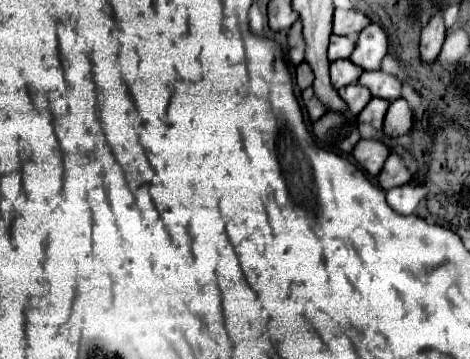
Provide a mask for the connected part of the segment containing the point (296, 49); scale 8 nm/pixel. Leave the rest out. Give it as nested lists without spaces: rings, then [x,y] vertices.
[[[296,21],[288,33],[288,57],[292,61],[292,65],[300,65],[304,61],[304,37],[302,37],[302,23]]]

